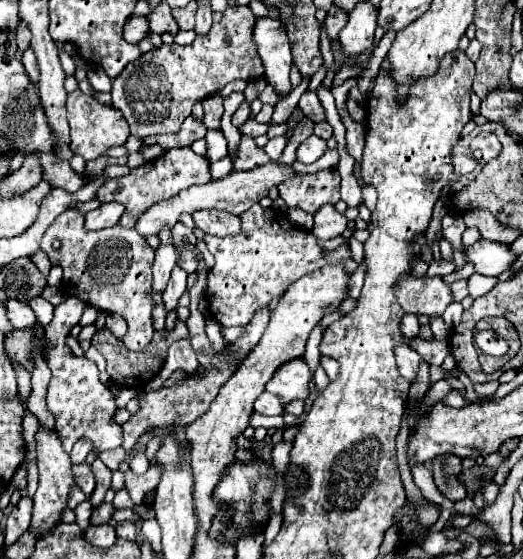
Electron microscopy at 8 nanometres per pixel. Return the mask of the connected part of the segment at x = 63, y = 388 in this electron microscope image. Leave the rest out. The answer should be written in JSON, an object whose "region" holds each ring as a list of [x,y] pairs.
{"region":[[[69,297],[65,303],[55,307],[55,317],[45,327],[45,337],[47,337],[45,361],[51,369],[47,407],[57,421],[57,435],[65,451],[71,451],[73,443],[79,437],[87,437],[97,451],[117,449],[123,443],[123,431],[121,425],[113,423],[113,413],[117,411],[115,401],[109,389],[99,381],[97,365],[87,357],[75,357],[65,341],[71,327],[81,321],[83,309],[85,309],[83,301],[79,301],[77,297]]]}

